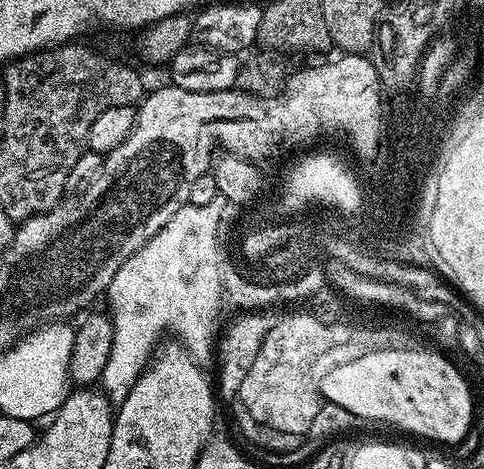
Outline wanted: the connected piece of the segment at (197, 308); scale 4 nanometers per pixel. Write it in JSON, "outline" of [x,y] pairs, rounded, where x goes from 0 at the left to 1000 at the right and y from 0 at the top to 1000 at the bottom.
{"outline":[[[450,431],[434,433],[432,437],[407,437],[376,441],[366,454],[357,454],[357,463],[349,463],[349,471],[333,490],[320,499],[300,522],[291,522],[291,531],[283,531],[283,539],[269,544],[262,554],[250,565],[250,574],[242,574],[242,582],[233,591],[233,599],[221,610],[217,623],[217,640],[221,638],[219,661],[229,674],[229,699],[233,701],[233,736],[225,744],[225,770],[217,770],[217,795],[209,810],[209,832],[223,851],[229,853],[231,861],[244,864],[258,855],[258,846],[267,838],[267,829],[275,829],[275,821],[283,812],[283,804],[304,785],[306,774],[312,772],[324,742],[331,738],[337,712],[345,704],[364,706],[372,714],[368,721],[376,725],[388,748],[395,751],[397,759],[405,768],[421,770],[419,765],[438,763],[440,757],[440,725],[448,714],[448,697],[444,706],[442,689],[444,678],[457,670],[457,652],[452,633],[457,629],[457,593],[448,578],[448,559],[442,554],[442,505],[446,503],[448,490],[448,467],[452,458],[455,435]]]}

